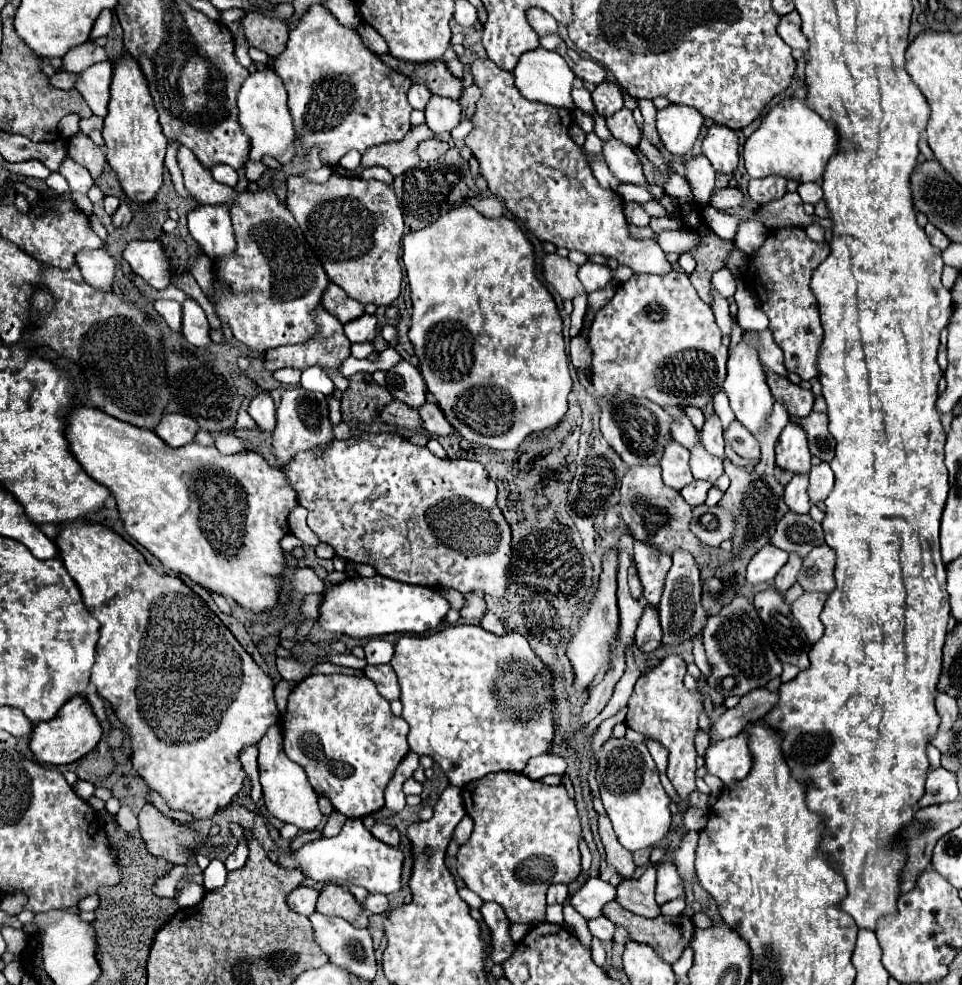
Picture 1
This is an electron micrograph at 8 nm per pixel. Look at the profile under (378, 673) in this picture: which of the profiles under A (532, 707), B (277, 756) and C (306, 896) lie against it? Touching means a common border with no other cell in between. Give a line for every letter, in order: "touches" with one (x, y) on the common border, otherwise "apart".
A: touches (397, 680)
B: apart
C: apart

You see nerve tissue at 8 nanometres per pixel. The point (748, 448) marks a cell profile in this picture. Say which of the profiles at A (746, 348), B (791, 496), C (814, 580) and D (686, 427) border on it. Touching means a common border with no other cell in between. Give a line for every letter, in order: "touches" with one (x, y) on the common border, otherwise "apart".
A: touches (745, 428)
B: apart
C: apart
D: apart

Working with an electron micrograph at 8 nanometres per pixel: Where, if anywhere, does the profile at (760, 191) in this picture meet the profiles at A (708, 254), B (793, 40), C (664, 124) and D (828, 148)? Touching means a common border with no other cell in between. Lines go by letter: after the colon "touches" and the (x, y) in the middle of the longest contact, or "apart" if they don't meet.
A: apart
B: apart
C: apart
D: touches (771, 174)

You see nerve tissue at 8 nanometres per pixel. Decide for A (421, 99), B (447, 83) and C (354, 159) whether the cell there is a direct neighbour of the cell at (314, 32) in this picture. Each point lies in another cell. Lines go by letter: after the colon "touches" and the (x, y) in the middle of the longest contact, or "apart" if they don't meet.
A: touches (407, 98)
B: touches (395, 70)
C: touches (348, 152)

